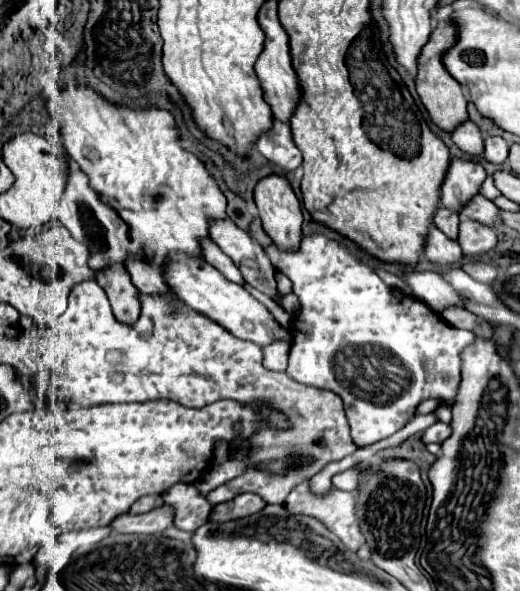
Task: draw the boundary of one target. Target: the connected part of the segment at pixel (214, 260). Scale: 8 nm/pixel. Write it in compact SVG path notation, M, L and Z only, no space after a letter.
M201 238L201 252L203 252L203 258L211 266L215 266L217 270L221 270L229 280L233 280L237 284L243 284L243 276L239 274L237 266L229 260L229 256L225 256L221 252L221 248L215 242L211 242L211 238Z

